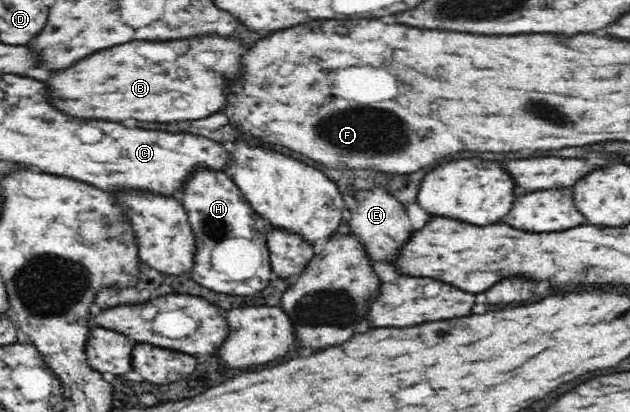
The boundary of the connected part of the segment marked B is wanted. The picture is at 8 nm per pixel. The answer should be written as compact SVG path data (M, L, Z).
M193 37L193 39L179 39L179 41L133 41L123 43L117 47L109 47L105 51L97 51L69 69L51 73L49 77L49 91L53 91L53 105L57 109L69 113L71 117L83 119L109 119L109 121L123 121L127 117L139 121L181 121L181 119L203 119L209 117L225 107L227 95L225 85L241 75L241 55L245 47L235 37Z

